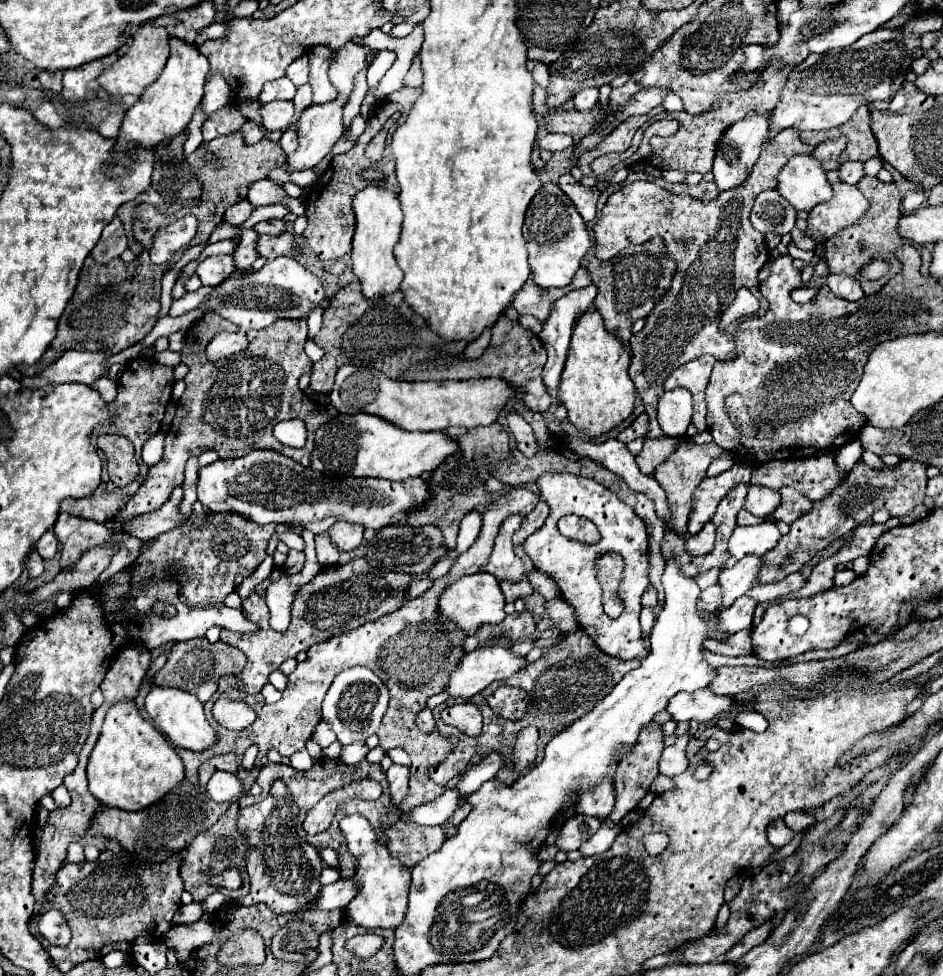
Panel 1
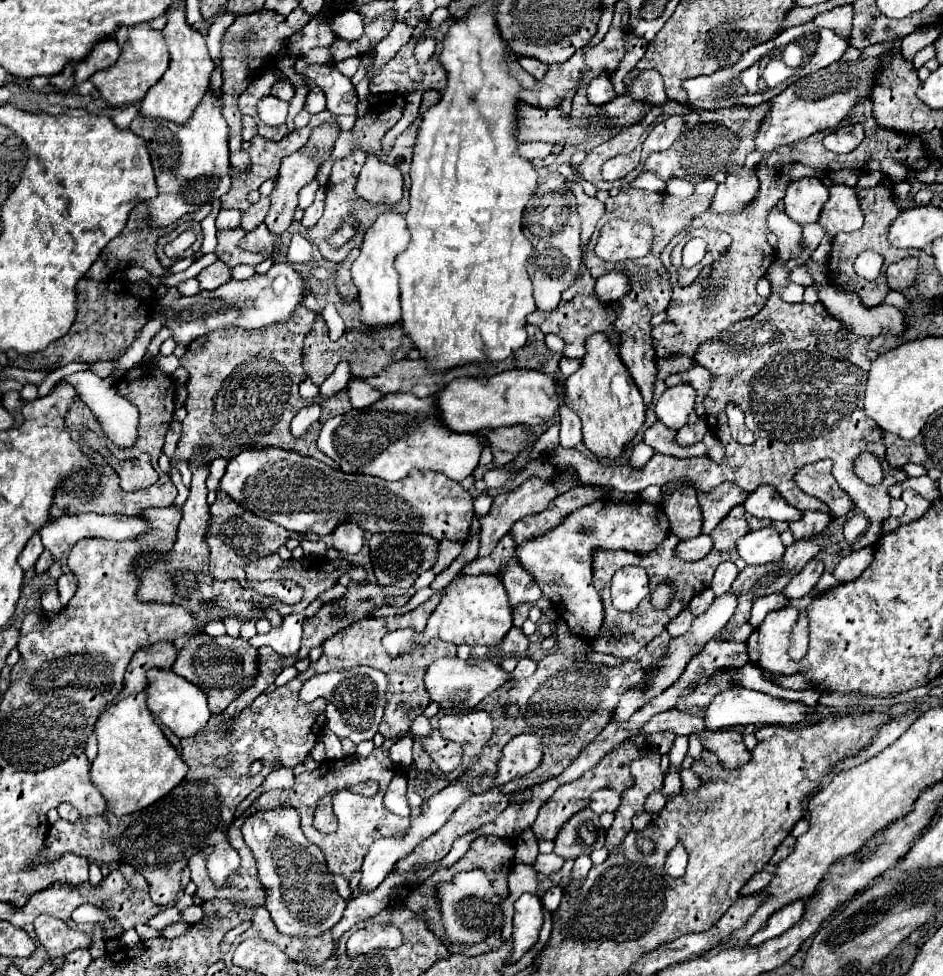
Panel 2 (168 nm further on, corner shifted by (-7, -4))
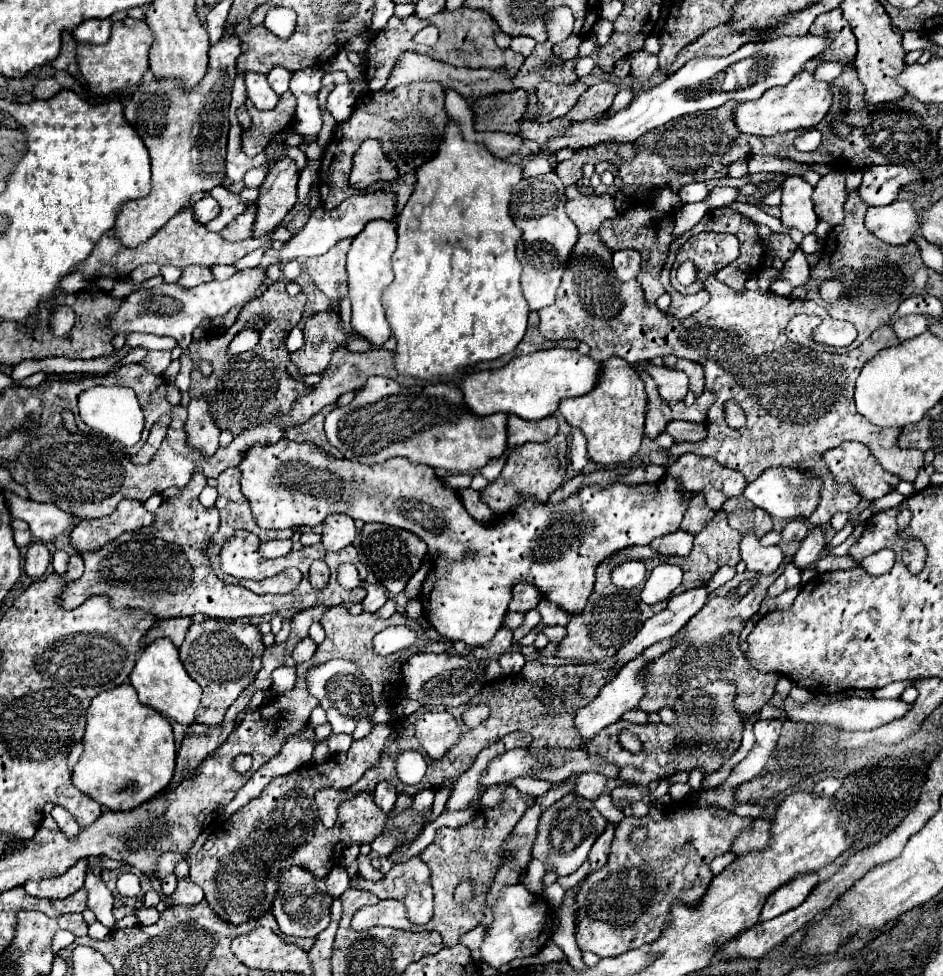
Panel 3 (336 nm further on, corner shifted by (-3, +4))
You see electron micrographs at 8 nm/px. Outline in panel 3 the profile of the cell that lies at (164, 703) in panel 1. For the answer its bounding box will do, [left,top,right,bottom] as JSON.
[130,638,202,726]

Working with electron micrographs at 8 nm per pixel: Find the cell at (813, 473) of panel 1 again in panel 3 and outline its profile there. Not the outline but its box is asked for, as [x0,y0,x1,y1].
[824,442,900,502]

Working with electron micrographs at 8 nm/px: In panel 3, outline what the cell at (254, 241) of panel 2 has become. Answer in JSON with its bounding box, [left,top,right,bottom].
[230,204,256,242]

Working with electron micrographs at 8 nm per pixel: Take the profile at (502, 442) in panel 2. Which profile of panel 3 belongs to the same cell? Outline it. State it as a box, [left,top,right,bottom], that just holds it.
[508,416,558,448]

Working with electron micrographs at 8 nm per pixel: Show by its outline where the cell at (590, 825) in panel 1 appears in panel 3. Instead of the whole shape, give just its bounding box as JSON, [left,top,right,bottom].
[532,792,606,876]

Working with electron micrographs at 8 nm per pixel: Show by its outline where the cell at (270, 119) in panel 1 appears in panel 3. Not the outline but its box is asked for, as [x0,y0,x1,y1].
[244,72,278,110]

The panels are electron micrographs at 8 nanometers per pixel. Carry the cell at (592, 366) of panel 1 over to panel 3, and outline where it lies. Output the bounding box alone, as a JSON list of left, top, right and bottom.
[558,358,648,464]

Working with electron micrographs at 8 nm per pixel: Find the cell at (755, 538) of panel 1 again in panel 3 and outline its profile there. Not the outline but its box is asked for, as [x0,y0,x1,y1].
[740,534,784,574]

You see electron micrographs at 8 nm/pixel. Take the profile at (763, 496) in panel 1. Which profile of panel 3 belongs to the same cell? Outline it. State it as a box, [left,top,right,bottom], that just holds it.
[744,466,822,520]

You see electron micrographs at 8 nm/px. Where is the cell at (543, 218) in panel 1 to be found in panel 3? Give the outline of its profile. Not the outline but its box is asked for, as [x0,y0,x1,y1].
[510,172,578,312]

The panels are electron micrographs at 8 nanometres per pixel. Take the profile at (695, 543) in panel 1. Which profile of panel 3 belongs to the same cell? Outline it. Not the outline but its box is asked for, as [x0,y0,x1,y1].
[650,530,694,556]

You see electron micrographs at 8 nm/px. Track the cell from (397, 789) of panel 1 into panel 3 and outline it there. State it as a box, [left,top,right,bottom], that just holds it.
[374,782,398,812]

